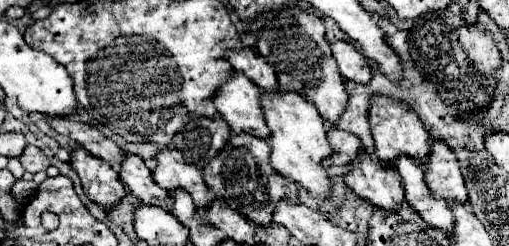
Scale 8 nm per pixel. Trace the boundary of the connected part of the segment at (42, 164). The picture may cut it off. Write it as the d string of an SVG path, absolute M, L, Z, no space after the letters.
M28 145L24 149L24 155L20 155L20 163L24 165L26 171L30 173L38 173L38 171L46 171L50 167L50 159L38 149L38 147L32 147Z

